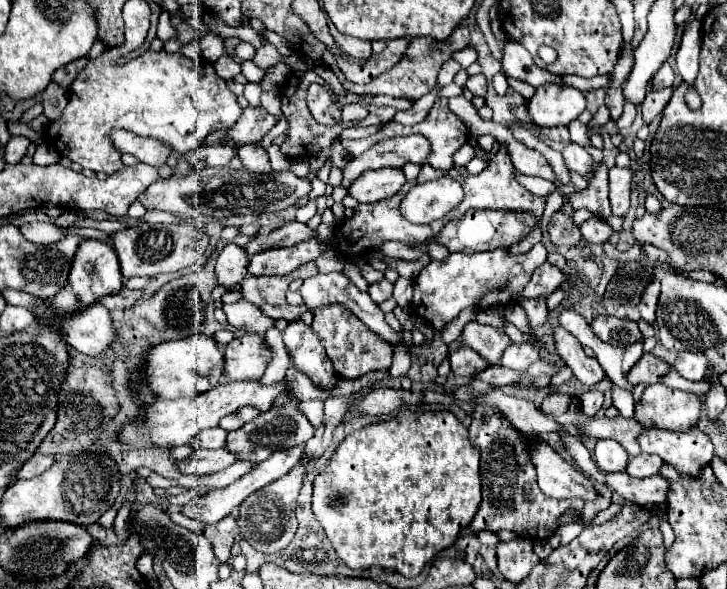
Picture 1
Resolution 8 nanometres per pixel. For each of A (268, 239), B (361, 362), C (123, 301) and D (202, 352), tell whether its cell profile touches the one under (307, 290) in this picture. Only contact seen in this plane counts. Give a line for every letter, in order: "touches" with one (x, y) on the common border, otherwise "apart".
A: apart
B: touches (358, 318)
C: apart
D: apart

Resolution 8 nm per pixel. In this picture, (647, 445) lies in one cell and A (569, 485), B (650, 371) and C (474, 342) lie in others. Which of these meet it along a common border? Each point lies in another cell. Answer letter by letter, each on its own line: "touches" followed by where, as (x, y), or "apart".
A: apart
B: apart
C: apart

